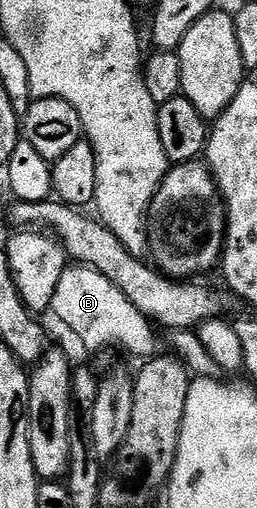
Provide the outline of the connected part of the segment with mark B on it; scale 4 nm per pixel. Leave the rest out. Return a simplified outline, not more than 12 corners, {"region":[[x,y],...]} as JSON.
{"region":[[71,264],[50,308],[88,351],[157,356],[151,320],[108,277]]}

